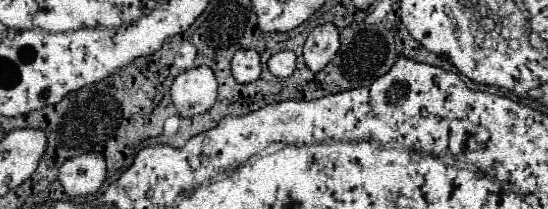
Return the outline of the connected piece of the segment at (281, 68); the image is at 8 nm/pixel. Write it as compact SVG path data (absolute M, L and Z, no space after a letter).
M289 50L277 52L277 54L273 54L269 58L267 68L269 68L271 74L281 76L281 78L287 78L287 76L291 76L295 72L295 60L297 60L297 56L293 52L289 52Z

